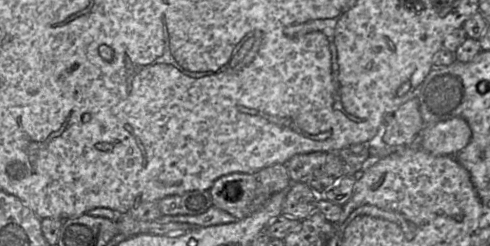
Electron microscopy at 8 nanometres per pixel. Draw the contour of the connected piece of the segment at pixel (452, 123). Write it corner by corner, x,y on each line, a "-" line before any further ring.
452,118
425,125
416,145
437,156
455,156
471,140
472,131
462,118

